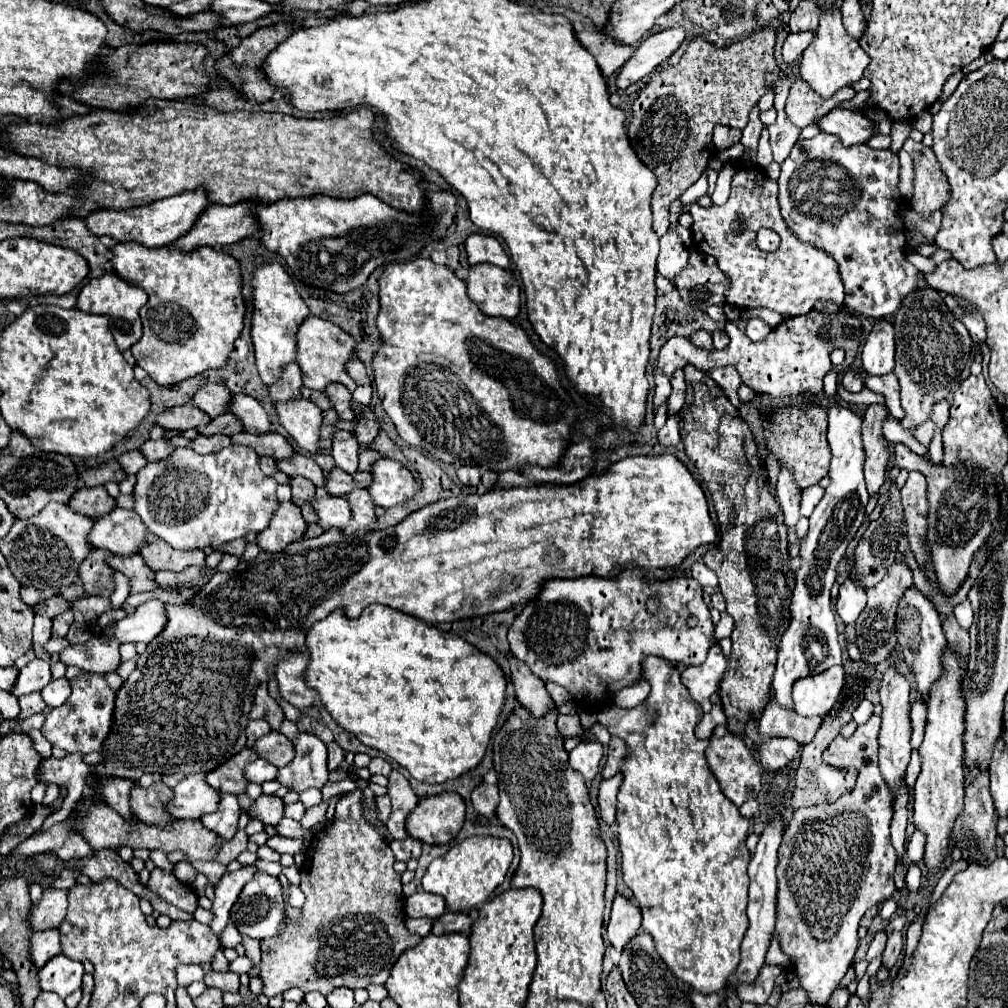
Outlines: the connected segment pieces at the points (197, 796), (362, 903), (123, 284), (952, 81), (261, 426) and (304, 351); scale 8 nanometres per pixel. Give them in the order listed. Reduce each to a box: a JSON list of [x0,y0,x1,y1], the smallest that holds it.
[[167,773,219,819],[259,791,421,997],[77,273,147,351],[937,71,963,103],[229,395,269,433],[297,317,356,391]]

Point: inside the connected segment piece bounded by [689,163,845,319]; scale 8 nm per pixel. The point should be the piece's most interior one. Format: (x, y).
(790, 281)

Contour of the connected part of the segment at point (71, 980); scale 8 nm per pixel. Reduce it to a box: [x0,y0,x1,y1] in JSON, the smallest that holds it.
[39,955,85,997]

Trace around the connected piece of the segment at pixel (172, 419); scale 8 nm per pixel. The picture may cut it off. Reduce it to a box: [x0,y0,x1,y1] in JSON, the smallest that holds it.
[157,405,211,431]

